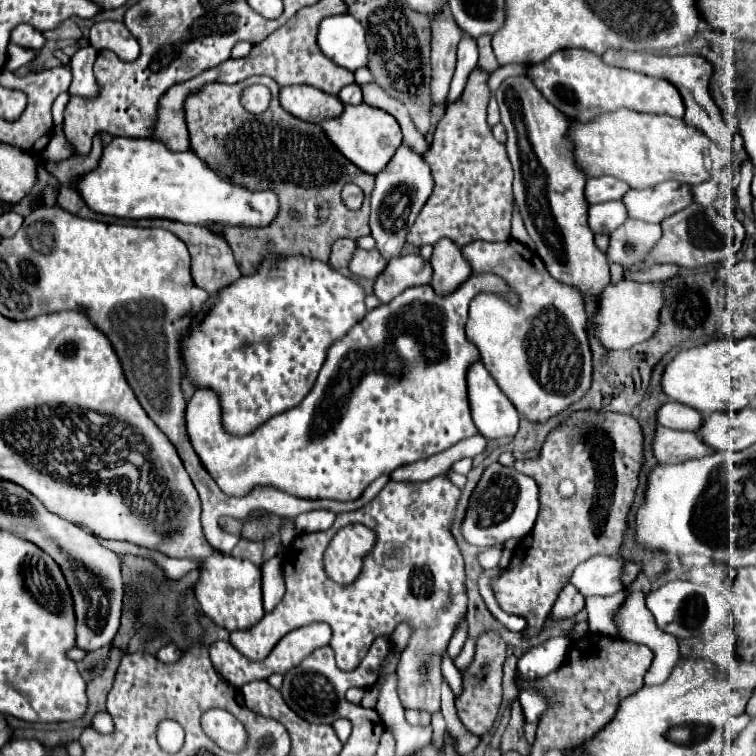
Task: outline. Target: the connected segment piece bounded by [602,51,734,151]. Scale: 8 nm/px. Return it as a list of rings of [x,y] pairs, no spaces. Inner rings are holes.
[[[606,51],[602,55],[602,61],[614,67],[622,67],[622,69],[632,69],[644,75],[652,75],[652,77],[664,77],[668,79],[672,85],[678,87],[684,103],[686,103],[686,113],[684,113],[684,121],[692,127],[696,127],[698,131],[702,131],[708,139],[712,139],[714,143],[724,143],[724,151],[732,151],[732,143],[734,143],[734,135],[730,131],[730,127],[726,125],[722,111],[718,109],[718,105],[712,101],[710,93],[708,93],[708,81],[712,77],[712,65],[696,55],[682,55],[682,57],[668,57],[668,55],[648,55],[648,53],[638,53],[638,51]]]

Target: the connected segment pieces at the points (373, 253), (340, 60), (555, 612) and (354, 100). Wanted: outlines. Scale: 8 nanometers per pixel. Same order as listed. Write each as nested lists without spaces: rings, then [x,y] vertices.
[[[358,249],[350,261],[350,271],[358,277],[376,279],[386,269],[386,265],[388,261],[376,249]]]
[[[348,13],[326,17],[320,23],[318,45],[326,57],[348,71],[368,65],[366,29]]]
[[[568,583],[558,595],[558,599],[550,611],[550,619],[554,619],[554,621],[568,619],[568,617],[574,617],[582,609],[584,609],[584,601],[580,599],[580,593]]]
[[[352,83],[352,85],[346,85],[346,87],[338,93],[338,97],[340,97],[340,101],[342,101],[344,105],[348,105],[348,103],[358,105],[358,103],[362,103],[362,89],[360,89],[358,83]]]

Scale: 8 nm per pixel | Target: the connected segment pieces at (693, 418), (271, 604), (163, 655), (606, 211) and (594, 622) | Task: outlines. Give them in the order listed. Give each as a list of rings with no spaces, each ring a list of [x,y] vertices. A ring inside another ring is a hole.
[[[670,401],[658,411],[658,423],[678,431],[698,431],[702,427],[704,415],[694,407]]]
[[[272,557],[262,565],[262,591],[264,591],[264,609],[272,611],[284,597],[282,557]]]
[[[170,643],[170,645],[162,647],[162,649],[156,653],[156,657],[158,657],[162,663],[176,663],[176,661],[182,657],[182,649],[180,649],[178,645]]]
[[[608,201],[600,205],[590,205],[590,229],[594,233],[612,233],[616,227],[620,227],[628,219],[626,205],[622,201]]]
[[[618,591],[608,597],[596,597],[588,599],[586,611],[588,611],[588,627],[592,633],[600,635],[610,635],[618,637],[618,627],[616,627],[616,613],[620,611],[620,605],[624,603],[628,591]]]

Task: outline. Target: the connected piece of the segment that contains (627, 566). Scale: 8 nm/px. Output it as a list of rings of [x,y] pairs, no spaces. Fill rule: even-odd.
[[[628,561],[628,563],[624,563],[624,571],[622,571],[622,585],[624,587],[628,587],[636,577],[638,577],[638,573],[642,571],[642,565],[640,563],[634,563],[634,561]]]

